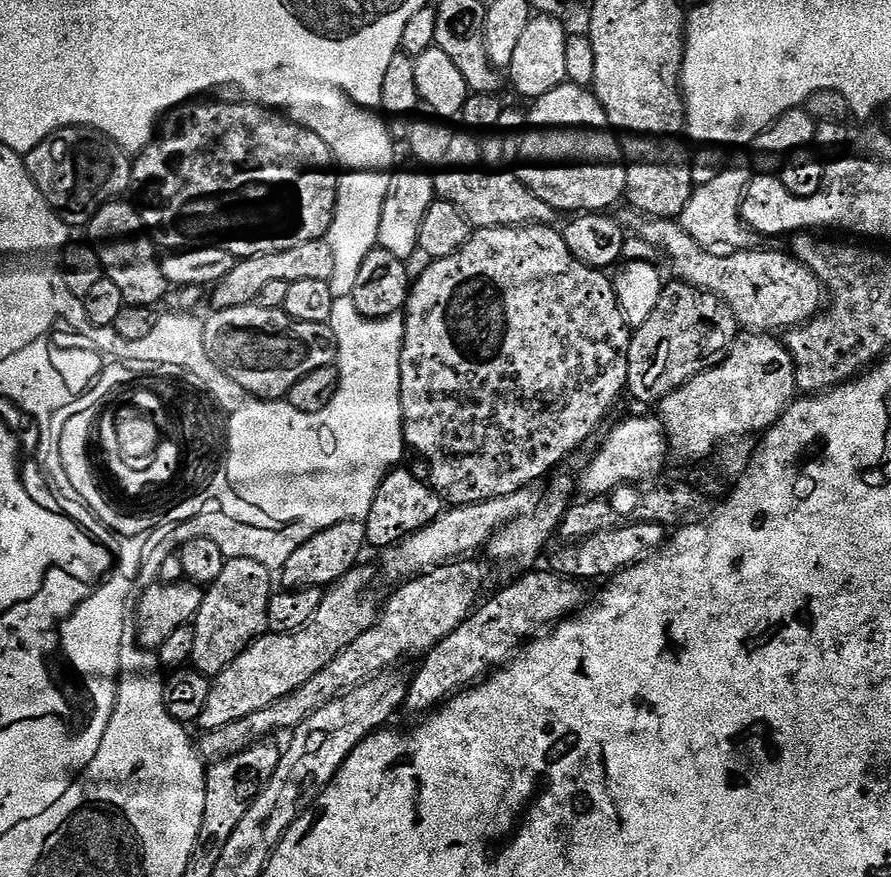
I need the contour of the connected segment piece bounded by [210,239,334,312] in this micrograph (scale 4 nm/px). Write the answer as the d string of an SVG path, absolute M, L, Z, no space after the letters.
M327 239L314 242L302 242L302 246L294 246L294 250L282 250L274 254L249 256L237 259L234 270L226 274L217 284L211 285L210 304L215 311L230 310L238 306L256 303L258 294L269 282L294 282L317 281L328 282L334 274L334 254L330 251Z

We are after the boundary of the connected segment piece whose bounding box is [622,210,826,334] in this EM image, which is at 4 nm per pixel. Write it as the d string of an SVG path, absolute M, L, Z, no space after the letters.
M628 210L622 224L625 229L636 228L635 235L648 245L649 249L661 252L672 263L672 272L677 281L700 288L723 300L736 319L741 329L752 334L783 334L791 329L807 324L813 316L821 311L826 300L826 293L820 287L820 280L810 271L806 265L801 264L795 256L784 252L756 252L757 250L732 250L726 256L716 256L715 251L702 248L686 232L683 226L676 220L653 220L641 218L635 211Z

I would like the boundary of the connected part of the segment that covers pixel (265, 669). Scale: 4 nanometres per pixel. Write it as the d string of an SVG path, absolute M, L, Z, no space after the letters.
M365 566L349 570L344 577L336 581L325 591L322 606L318 614L297 632L285 636L265 634L247 648L226 670L219 672L212 680L210 698L206 698L206 707L202 709L198 724L204 732L230 726L230 722L246 718L258 710L266 710L274 702L286 698L298 686L310 682L322 666L330 666L354 638L366 634L376 625L378 604L368 597L368 587L372 584L372 572Z

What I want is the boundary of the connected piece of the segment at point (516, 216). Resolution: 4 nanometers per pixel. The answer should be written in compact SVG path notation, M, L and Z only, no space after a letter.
M446 168L432 176L436 199L450 202L465 216L473 229L527 228L534 224L555 225L558 213L534 195L512 170L469 170Z

